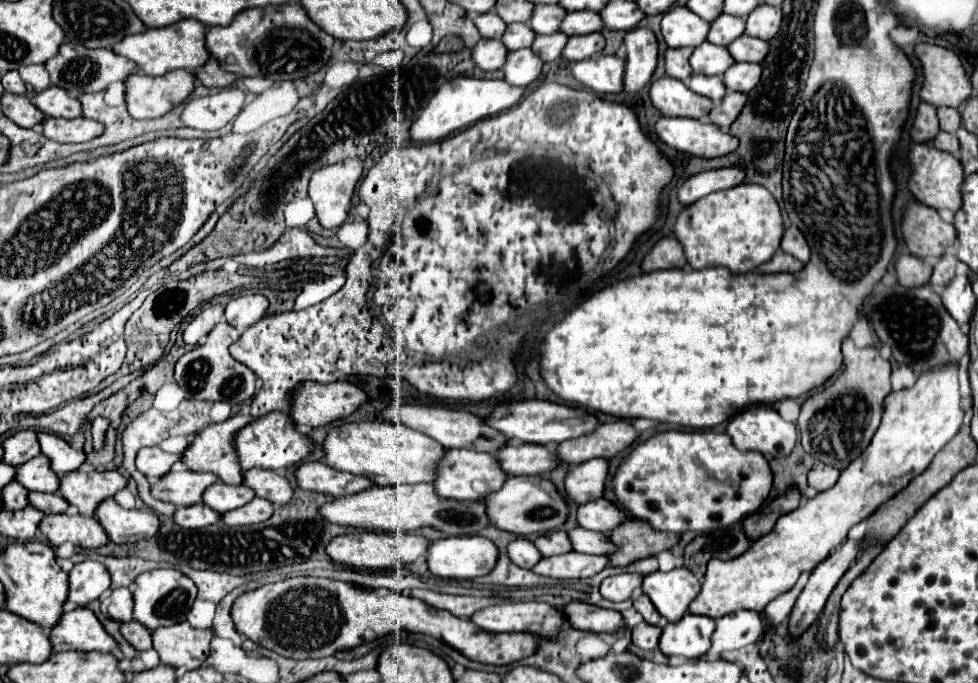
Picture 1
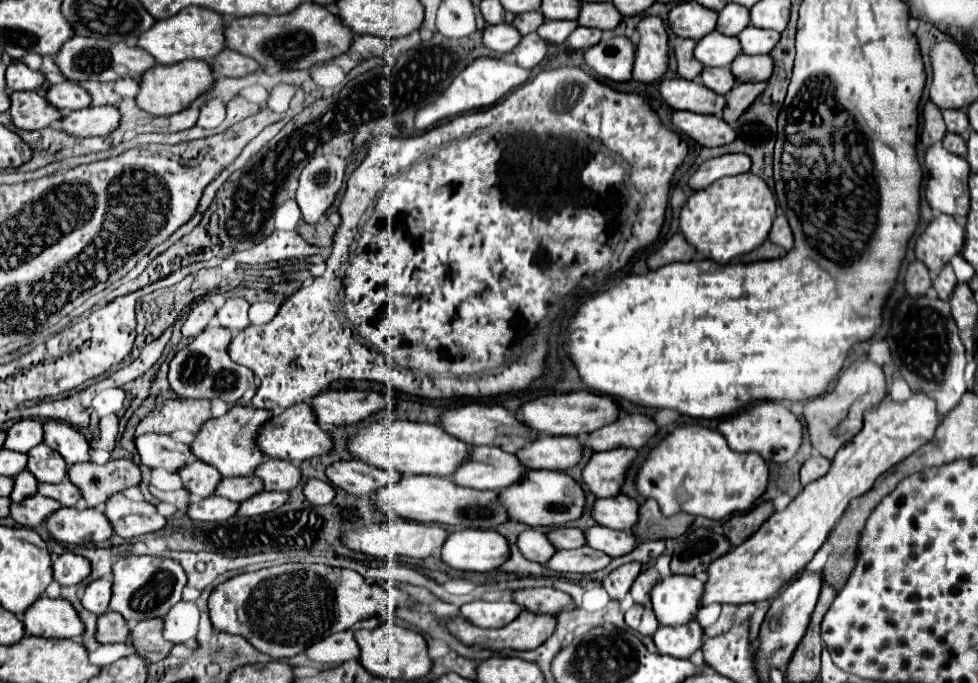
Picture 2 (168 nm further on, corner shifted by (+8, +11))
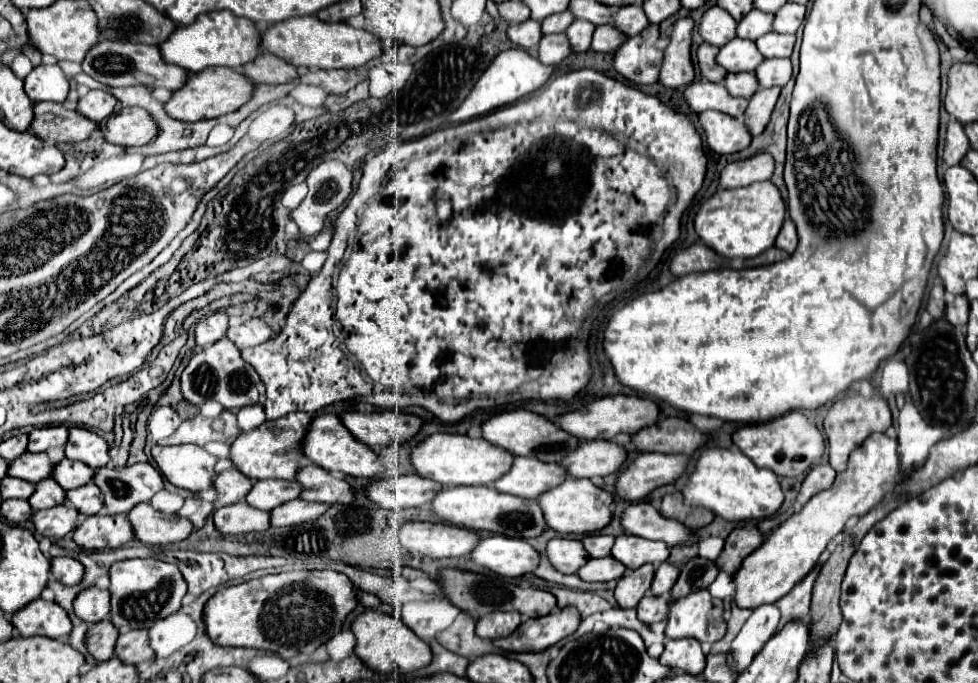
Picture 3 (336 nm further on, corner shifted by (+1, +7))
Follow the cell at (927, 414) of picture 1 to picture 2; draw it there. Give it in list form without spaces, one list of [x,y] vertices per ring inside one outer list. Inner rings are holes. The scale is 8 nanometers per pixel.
[[[912,393],[902,403],[884,397],[880,405],[866,409],[862,431],[848,445],[838,449],[824,477],[808,483],[786,509],[776,511],[752,537],[708,565],[708,581],[704,583],[700,605],[740,605],[776,597],[780,587],[800,573],[822,547],[850,501],[872,489],[874,481],[892,465],[912,455],[920,445],[932,441],[938,425],[940,413],[936,401],[924,393]]]

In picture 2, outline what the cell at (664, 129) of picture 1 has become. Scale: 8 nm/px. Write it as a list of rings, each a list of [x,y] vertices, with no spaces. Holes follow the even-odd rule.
[[[674,111],[672,125],[684,135],[692,137],[704,147],[718,147],[732,143],[736,133],[734,129],[716,115],[698,115],[690,111]]]

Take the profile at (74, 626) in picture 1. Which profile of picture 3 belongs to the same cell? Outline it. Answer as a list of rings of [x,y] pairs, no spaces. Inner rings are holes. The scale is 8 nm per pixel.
[[[33,599],[27,607],[13,613],[11,623],[21,637],[45,635],[51,639],[67,639],[73,629],[67,613],[57,603],[43,599]]]

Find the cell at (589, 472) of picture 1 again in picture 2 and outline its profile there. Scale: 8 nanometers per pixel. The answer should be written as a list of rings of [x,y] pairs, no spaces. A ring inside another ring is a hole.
[[[612,449],[592,453],[588,463],[582,469],[582,481],[590,493],[596,497],[612,497],[620,493],[624,473],[634,461],[634,449]]]

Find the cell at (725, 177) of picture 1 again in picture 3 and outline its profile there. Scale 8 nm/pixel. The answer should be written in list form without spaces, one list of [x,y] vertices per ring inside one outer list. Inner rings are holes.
[[[757,153],[751,159],[729,163],[719,177],[719,185],[723,189],[745,187],[745,185],[751,185],[751,183],[757,183],[757,181],[771,179],[773,169],[775,169],[773,157],[769,153]]]

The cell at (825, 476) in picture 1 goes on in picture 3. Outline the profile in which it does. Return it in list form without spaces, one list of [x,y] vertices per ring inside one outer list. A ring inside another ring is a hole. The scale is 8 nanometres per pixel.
[[[817,465],[817,467],[813,467],[809,471],[809,475],[805,477],[805,481],[803,481],[803,487],[801,487],[799,495],[797,495],[797,501],[801,505],[805,505],[813,495],[829,489],[833,485],[835,477],[837,477],[837,473],[829,465]]]

